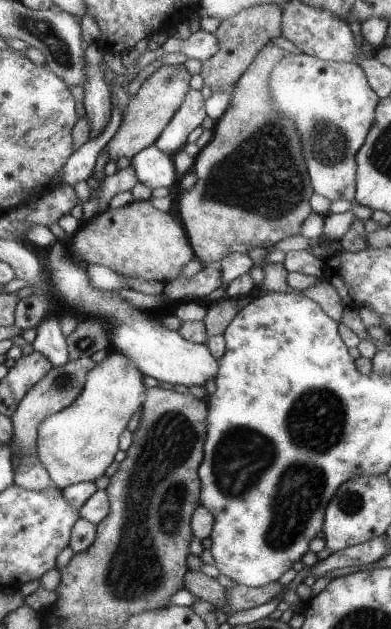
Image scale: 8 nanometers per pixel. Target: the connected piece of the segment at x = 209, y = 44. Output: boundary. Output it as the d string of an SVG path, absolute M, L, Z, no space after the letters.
M200 29L187 39L180 36L169 36L162 44L165 54L170 52L180 52L185 54L188 59L205 61L212 57L219 49L218 37L215 33L208 33Z

